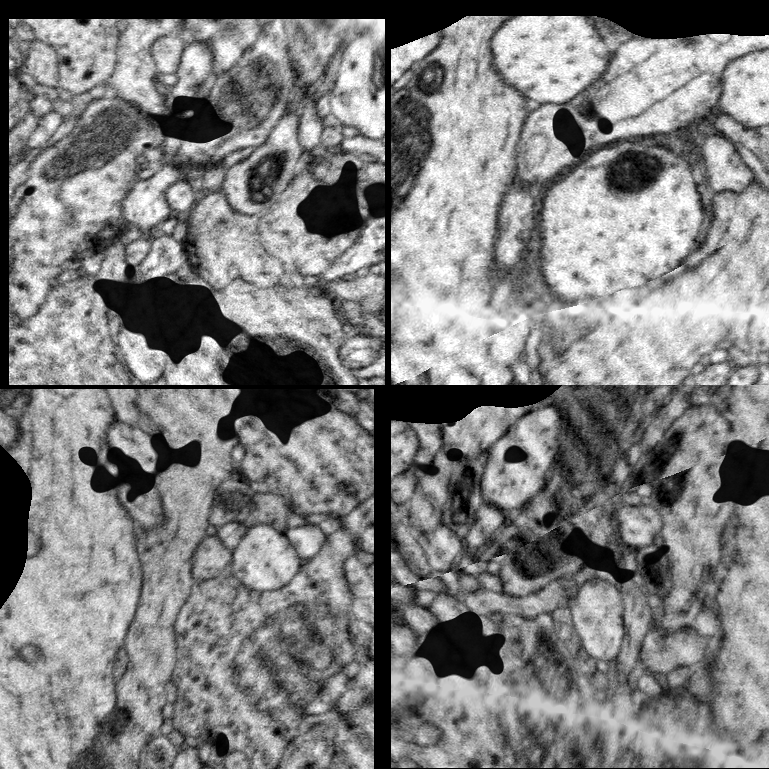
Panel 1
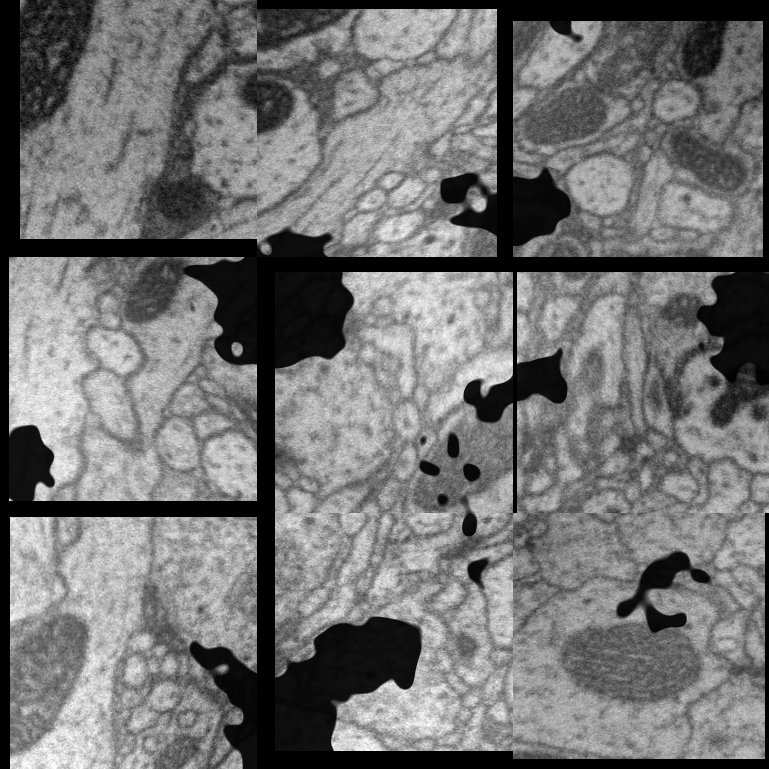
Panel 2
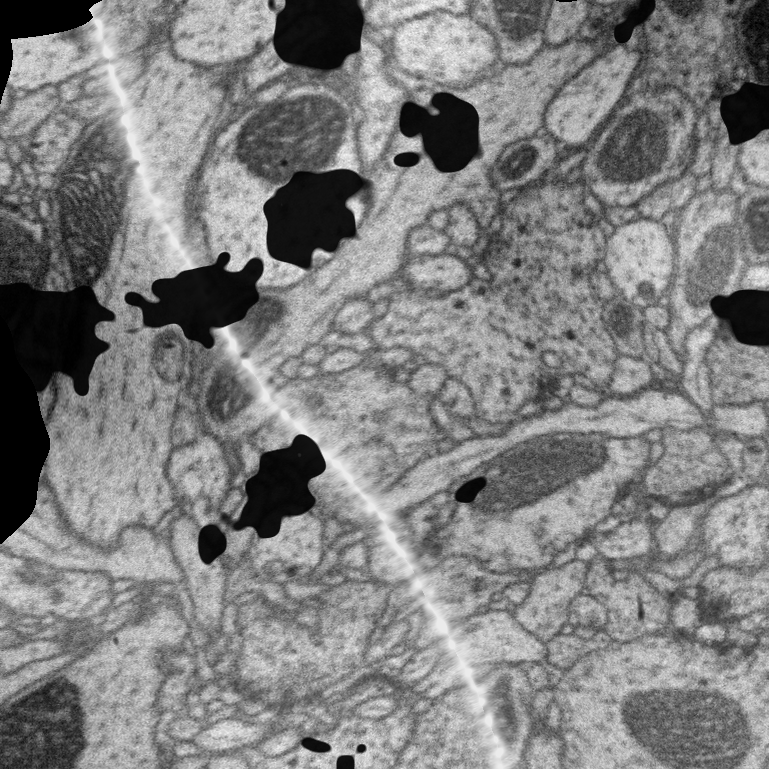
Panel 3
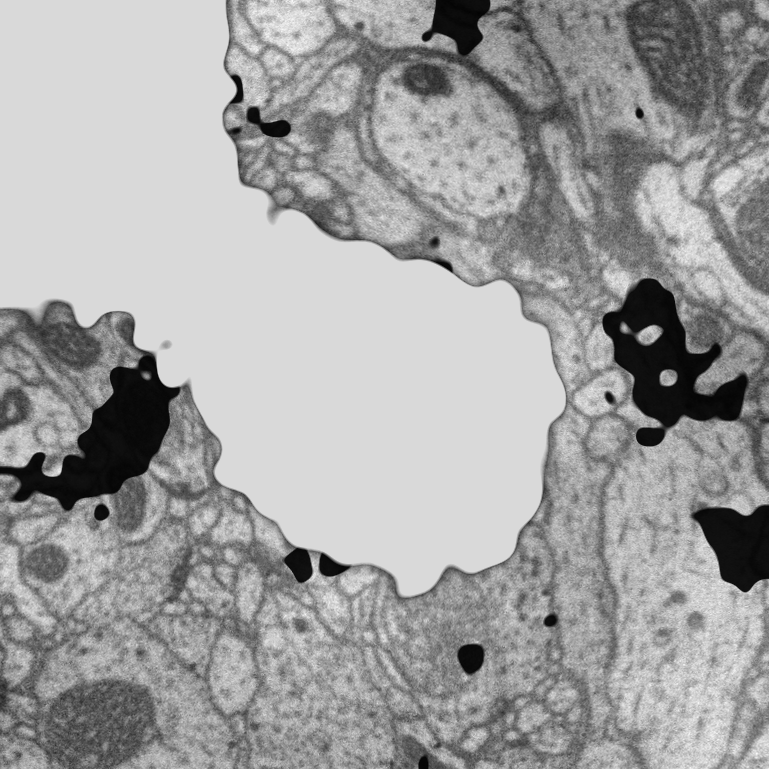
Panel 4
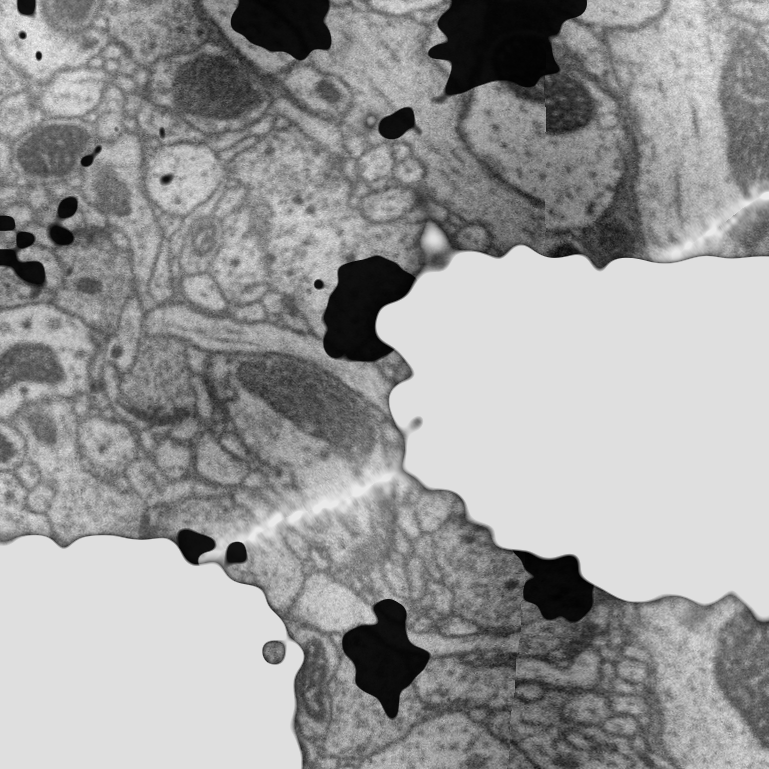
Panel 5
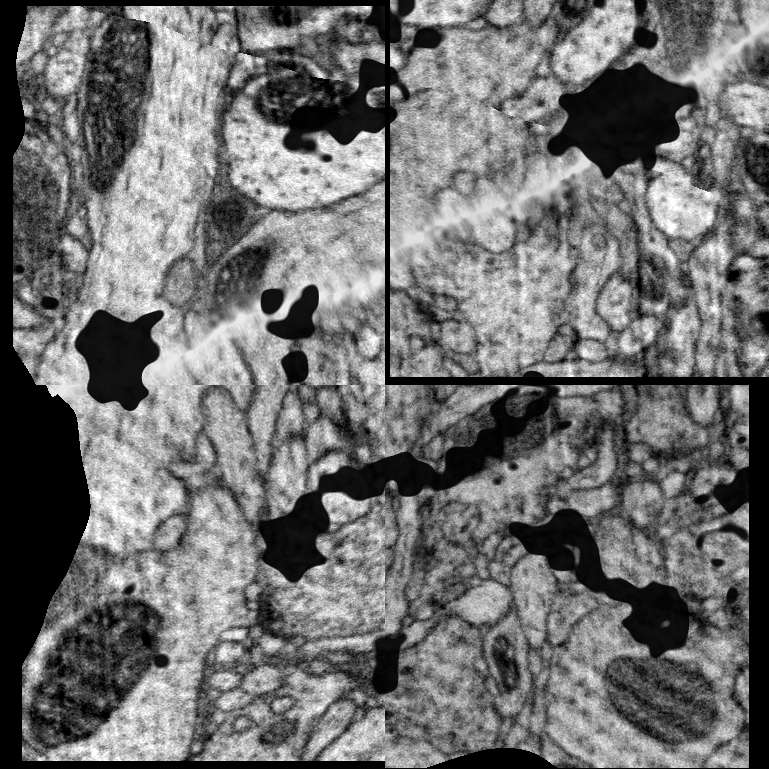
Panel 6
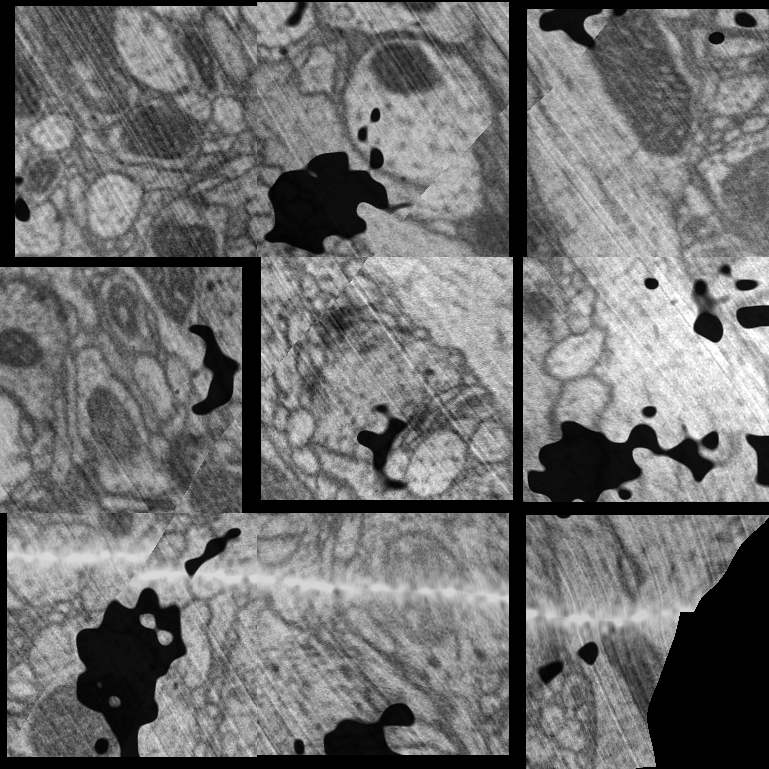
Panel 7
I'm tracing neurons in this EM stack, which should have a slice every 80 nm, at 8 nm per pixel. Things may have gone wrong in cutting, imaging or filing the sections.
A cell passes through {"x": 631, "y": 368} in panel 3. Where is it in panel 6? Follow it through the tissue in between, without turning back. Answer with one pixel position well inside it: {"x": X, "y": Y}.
{"x": 635, "y": 339}

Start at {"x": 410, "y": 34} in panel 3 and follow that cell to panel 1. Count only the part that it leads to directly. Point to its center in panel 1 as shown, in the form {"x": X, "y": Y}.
{"x": 757, "y": 88}

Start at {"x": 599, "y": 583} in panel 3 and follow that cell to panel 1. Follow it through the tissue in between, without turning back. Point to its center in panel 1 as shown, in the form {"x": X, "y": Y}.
{"x": 224, "y": 247}

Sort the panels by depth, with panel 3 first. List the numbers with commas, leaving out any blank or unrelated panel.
3, 5, 6, 2, 7, 1, 4

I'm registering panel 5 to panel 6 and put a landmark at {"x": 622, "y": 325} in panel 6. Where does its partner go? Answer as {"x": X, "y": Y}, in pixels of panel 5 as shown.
{"x": 226, "y": 290}

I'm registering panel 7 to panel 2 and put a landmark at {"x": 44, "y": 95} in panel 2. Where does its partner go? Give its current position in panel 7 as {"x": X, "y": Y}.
{"x": 659, "y": 141}

